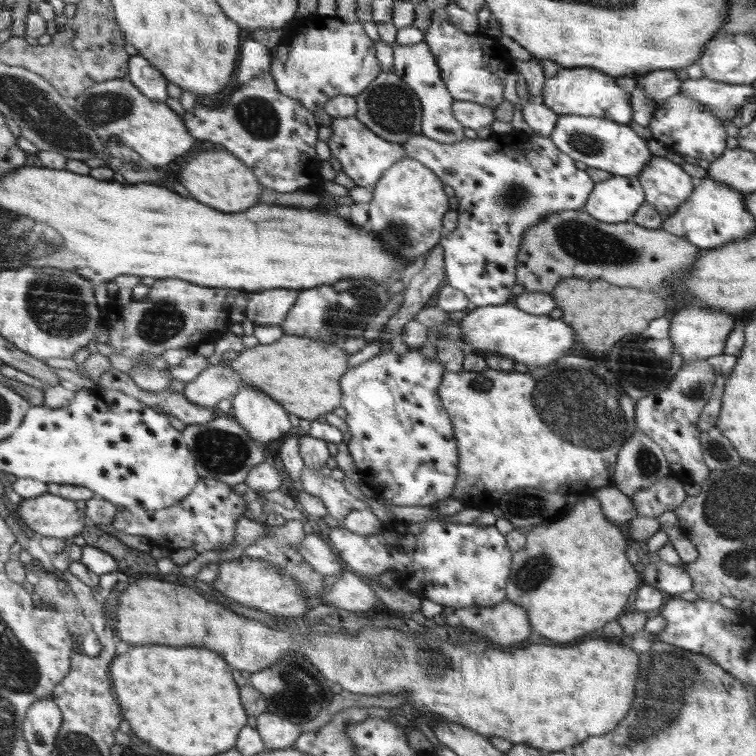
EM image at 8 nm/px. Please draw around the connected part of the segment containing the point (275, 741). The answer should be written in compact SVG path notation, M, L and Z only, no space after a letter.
M267 710L259 714L256 720L256 730L262 737L266 751L292 747L294 741L303 733L301 725L292 724Z

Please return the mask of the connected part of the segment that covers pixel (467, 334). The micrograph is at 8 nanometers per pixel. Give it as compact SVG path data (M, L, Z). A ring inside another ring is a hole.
M512 302L474 307L457 322L457 325L461 328L462 340L474 353L490 351L507 356L515 362L524 362L529 368L550 364L552 360L570 354L576 346L574 330L568 324L564 324L562 318L530 314Z

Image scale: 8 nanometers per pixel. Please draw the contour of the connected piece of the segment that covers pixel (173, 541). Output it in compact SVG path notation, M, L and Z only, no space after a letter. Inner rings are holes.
M200 478L195 489L184 500L158 509L155 512L142 508L122 508L116 522L112 524L118 531L129 535L156 538L156 544L168 548L169 552L179 549L194 549L198 554L208 551L218 552L235 546L236 522L245 516L246 502L238 496L228 483L214 478Z

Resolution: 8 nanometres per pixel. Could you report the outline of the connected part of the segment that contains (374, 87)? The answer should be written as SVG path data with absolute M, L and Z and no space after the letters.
M380 72L374 82L371 82L360 94L355 96L357 102L356 119L364 123L374 134L390 142L407 142L412 136L422 133L422 104L416 96L416 92L394 72Z

